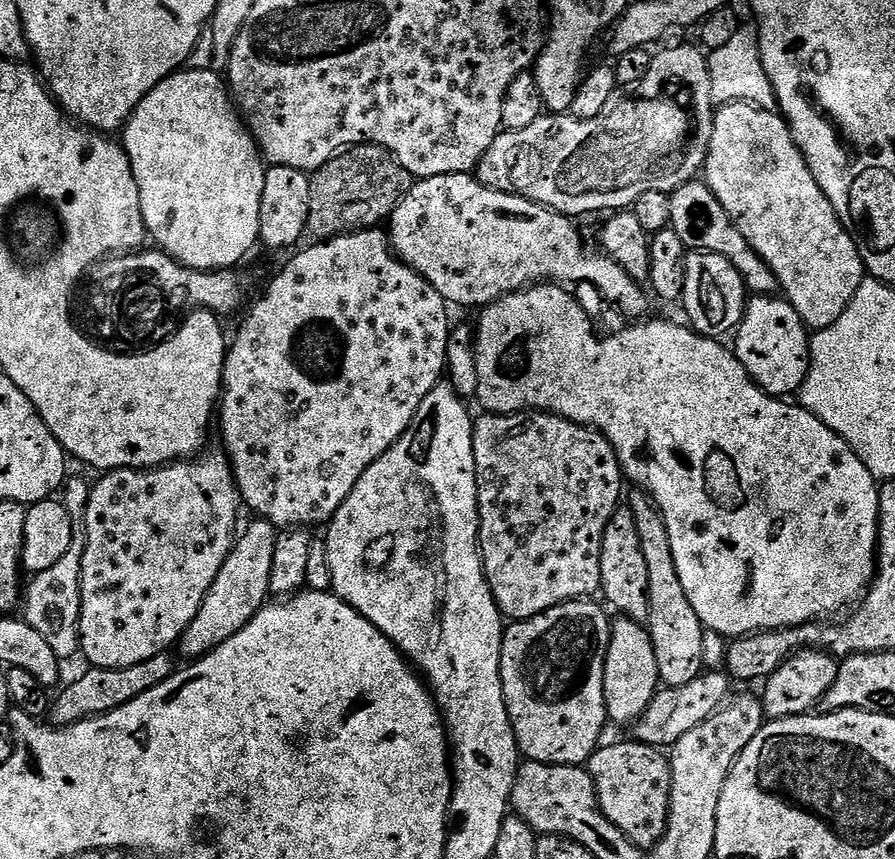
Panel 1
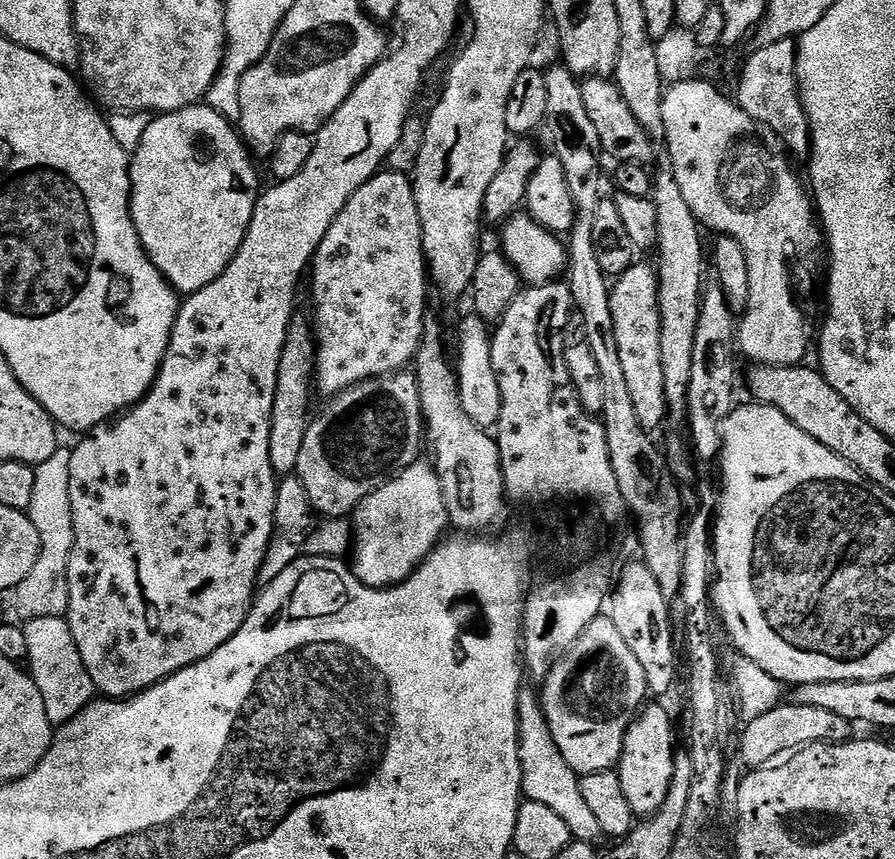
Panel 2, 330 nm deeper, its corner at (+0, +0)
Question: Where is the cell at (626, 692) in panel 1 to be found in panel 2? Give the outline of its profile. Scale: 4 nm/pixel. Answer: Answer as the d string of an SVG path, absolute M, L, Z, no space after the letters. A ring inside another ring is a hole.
M652 703L641 708L639 716L632 723L622 746L618 765L622 790L630 801L630 810L636 818L653 816L662 806L662 802L666 802L670 778L674 778L674 762L678 751L676 736L672 733L671 714L660 705L663 703Z

